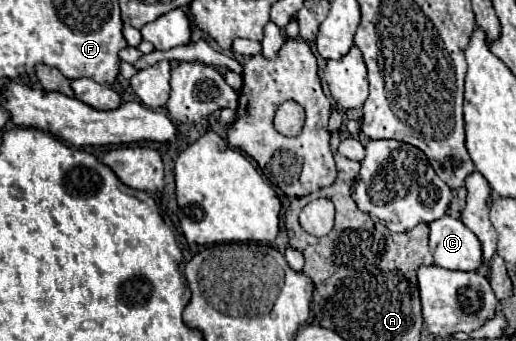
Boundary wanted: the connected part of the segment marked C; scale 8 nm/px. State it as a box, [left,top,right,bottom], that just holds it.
[430,215,482,271]

